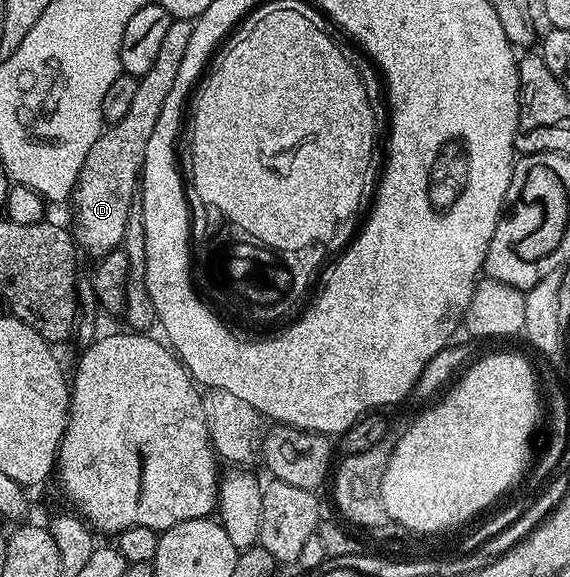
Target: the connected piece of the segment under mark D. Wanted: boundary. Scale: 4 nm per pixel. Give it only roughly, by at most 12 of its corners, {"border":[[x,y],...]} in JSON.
{"border":[[173,19],[126,117],[72,190],[75,242],[123,244],[146,141],[174,89],[191,19]]}

